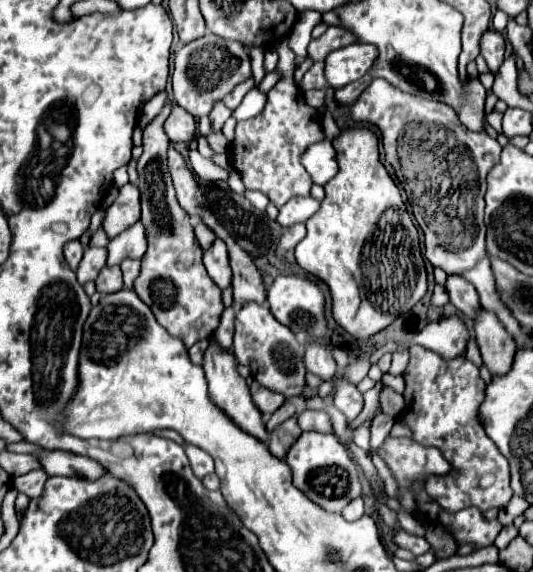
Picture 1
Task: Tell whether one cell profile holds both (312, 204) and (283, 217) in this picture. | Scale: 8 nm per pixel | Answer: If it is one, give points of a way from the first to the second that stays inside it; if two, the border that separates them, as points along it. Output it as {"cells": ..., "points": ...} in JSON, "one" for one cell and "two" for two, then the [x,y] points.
{"cells":"one","points":[[284,215]]}

